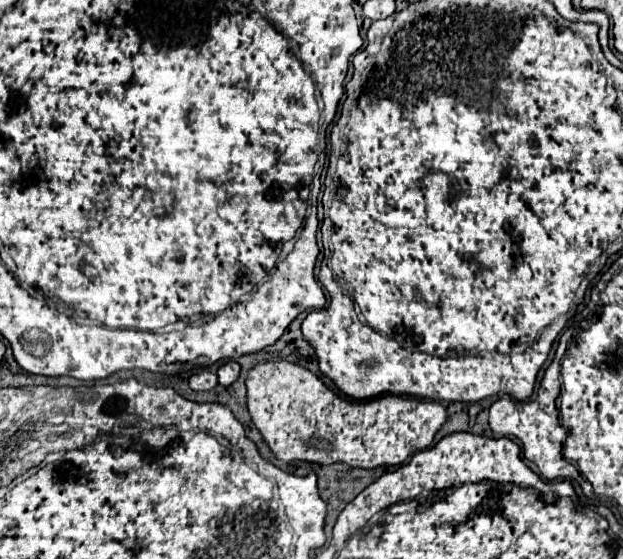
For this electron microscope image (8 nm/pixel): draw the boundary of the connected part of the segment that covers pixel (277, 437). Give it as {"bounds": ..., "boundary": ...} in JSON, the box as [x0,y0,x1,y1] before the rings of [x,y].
{"bounds":[247,361,447,469],"boundary":[[[277,361],[277,363],[259,363],[247,375],[247,409],[255,427],[261,431],[265,443],[271,451],[285,463],[291,461],[311,461],[311,463],[337,463],[343,461],[349,467],[375,469],[381,465],[401,465],[411,459],[415,453],[425,451],[439,427],[447,419],[447,411],[441,403],[423,401],[423,399],[407,399],[399,395],[385,393],[383,397],[373,397],[367,401],[355,401],[337,395],[331,391],[317,375],[309,369]]]}

